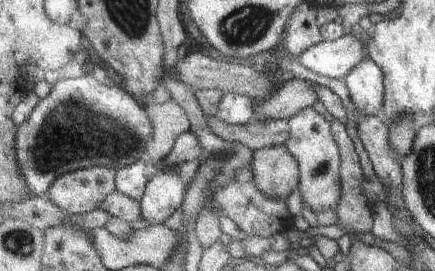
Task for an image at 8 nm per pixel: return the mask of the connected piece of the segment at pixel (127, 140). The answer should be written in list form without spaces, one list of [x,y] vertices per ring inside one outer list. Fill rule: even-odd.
[[[93,75],[56,82],[48,98],[40,99],[30,111],[28,119],[16,128],[16,160],[18,168],[32,197],[43,196],[50,191],[62,174],[72,170],[112,166],[114,169],[130,166],[142,158],[146,142],[154,139],[154,125],[147,112],[148,103],[117,86],[100,84]]]

